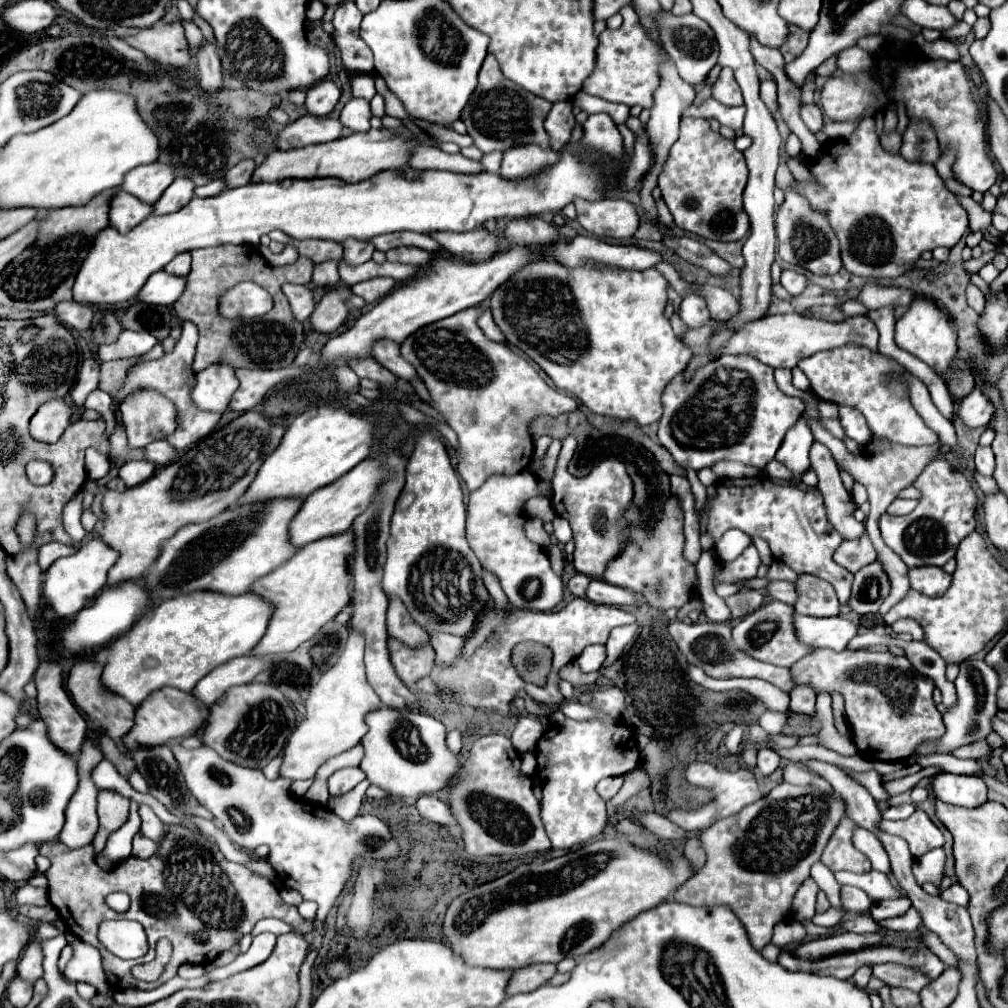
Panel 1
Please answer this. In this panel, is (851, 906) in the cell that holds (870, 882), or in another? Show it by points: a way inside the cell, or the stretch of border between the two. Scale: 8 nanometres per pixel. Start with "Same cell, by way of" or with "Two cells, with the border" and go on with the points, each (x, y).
Two cells, with the border (841, 885), (850, 885), (855, 886), (856, 888), (861, 888), (873, 900), (873, 902)

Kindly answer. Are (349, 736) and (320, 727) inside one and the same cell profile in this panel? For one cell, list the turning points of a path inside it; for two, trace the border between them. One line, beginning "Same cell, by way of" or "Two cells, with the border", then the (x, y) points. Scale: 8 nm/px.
Same cell, by way of (335, 738)

